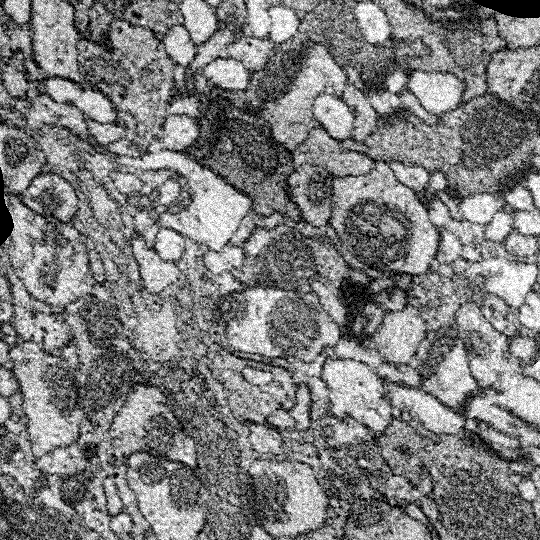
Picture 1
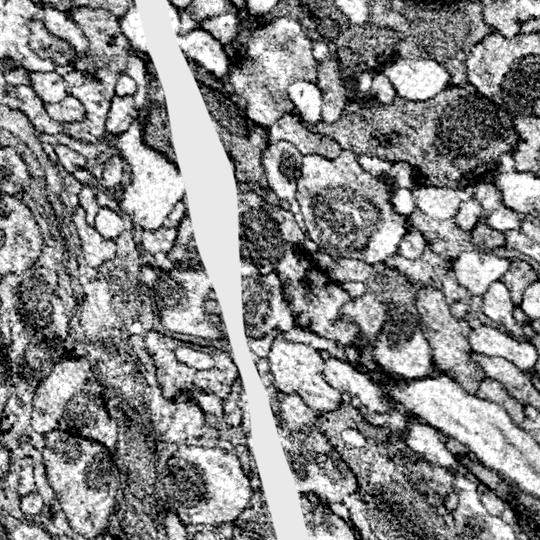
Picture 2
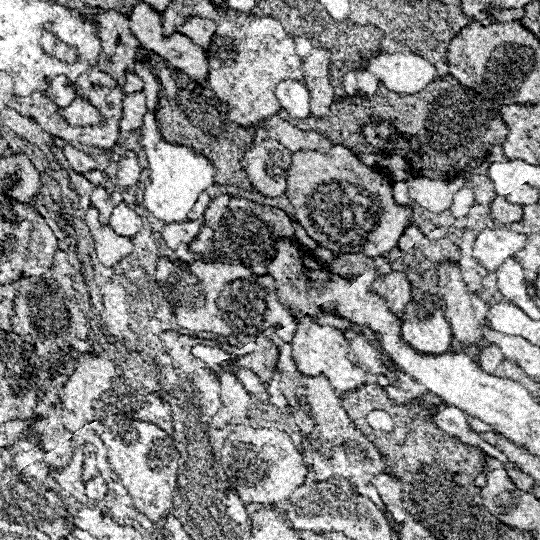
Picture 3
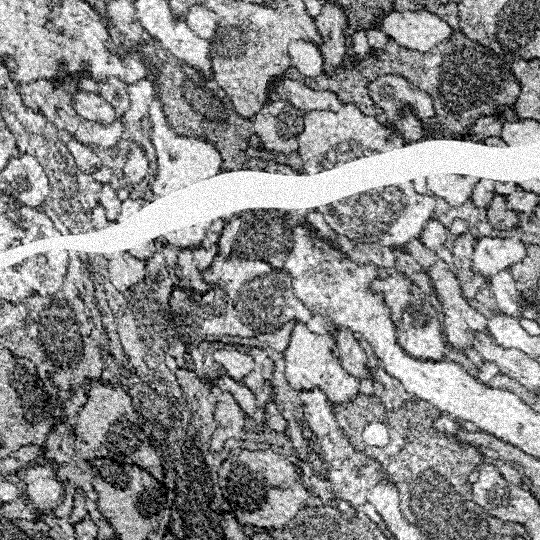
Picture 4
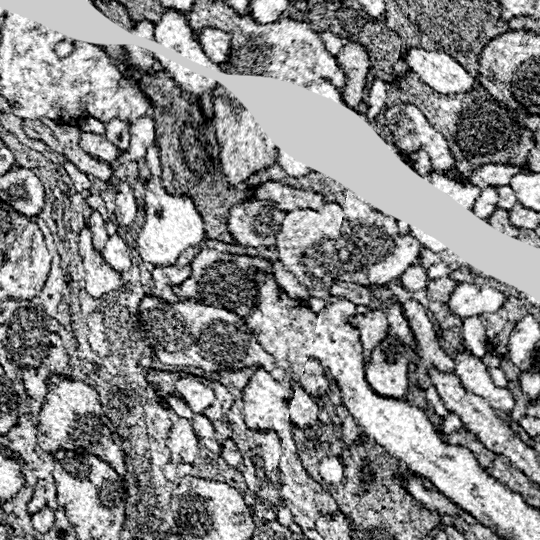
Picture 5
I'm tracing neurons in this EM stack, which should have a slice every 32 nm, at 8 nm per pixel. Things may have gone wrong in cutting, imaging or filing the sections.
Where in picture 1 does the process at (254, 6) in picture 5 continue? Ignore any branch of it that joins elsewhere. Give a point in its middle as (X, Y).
(284, 26)

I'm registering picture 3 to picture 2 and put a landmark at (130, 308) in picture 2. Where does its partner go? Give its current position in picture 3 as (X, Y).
(147, 308)

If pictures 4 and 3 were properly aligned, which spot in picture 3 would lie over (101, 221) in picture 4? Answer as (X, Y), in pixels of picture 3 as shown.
(94, 221)

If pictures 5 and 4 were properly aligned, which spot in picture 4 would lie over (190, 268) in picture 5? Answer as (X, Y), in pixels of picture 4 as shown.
(218, 242)

